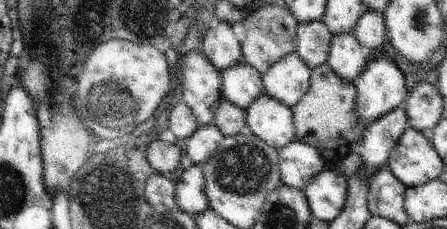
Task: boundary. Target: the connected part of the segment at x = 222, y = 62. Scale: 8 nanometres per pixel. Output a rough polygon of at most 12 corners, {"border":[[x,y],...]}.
{"border":[[214,21],[201,53],[222,73],[243,63],[232,25]]}

